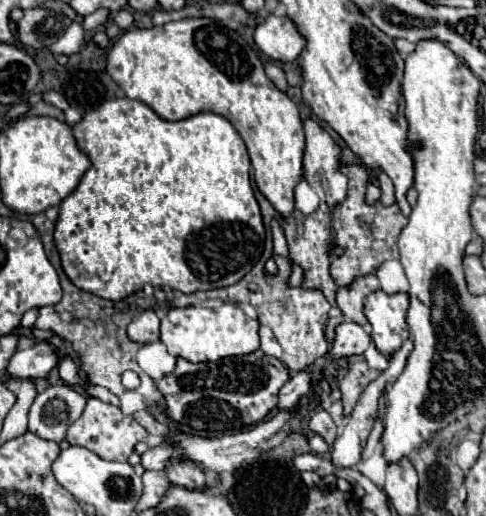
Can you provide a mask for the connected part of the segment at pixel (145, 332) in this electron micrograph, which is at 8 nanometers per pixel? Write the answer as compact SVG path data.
M152 309L144 311L128 325L128 339L134 343L154 343L160 339L160 319Z

